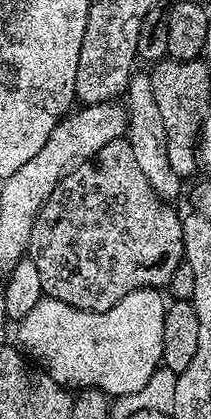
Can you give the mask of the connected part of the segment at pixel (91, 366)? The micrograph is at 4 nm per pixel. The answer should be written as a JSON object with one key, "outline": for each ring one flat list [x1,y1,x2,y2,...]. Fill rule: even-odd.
{"outline":[[151,288,131,291,123,295,115,307,102,313,76,309,67,303,59,303,57,299,42,296,41,301,27,311,24,319,16,322,16,344,51,379,55,379,55,383,70,391,101,389,113,399,131,395,139,391,161,365,167,304,161,295]]}

